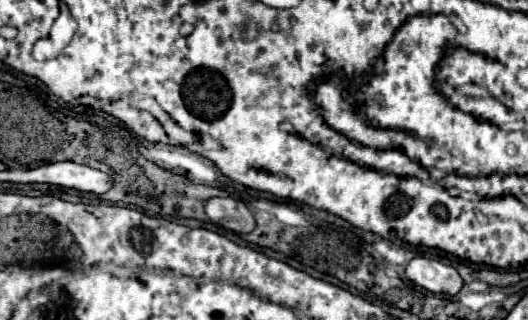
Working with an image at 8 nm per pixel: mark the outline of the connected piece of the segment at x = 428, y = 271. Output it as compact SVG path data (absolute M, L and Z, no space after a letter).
M427 257L411 259L405 273L415 285L431 293L455 295L463 287L463 279L451 265L445 265L441 261L427 259Z

